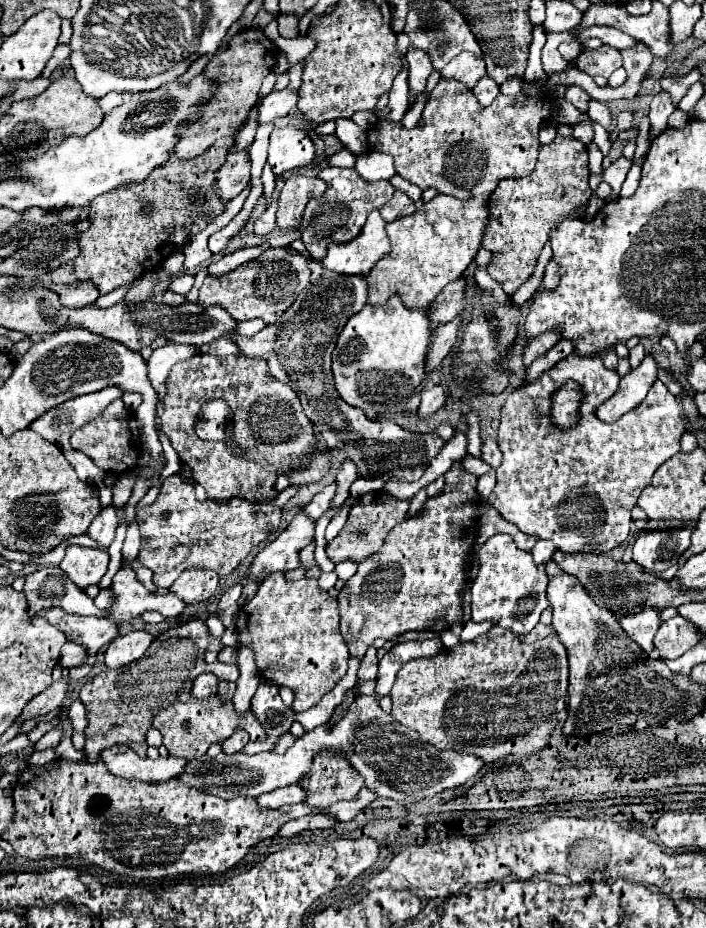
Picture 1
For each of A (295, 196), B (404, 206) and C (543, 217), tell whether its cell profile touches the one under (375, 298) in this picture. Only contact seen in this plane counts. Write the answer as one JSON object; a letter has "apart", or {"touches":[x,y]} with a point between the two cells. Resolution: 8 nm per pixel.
{"A":"apart","B":{"touches":[400,217]},"C":{"touches":[486,223]}}

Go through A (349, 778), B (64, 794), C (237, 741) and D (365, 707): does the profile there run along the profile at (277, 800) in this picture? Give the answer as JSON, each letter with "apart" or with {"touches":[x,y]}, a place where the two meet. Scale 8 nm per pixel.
{"A":{"touches":[304,790]},"B":{"touches":[277,808]},"C":"apart","D":{"touches":[277,788]}}

